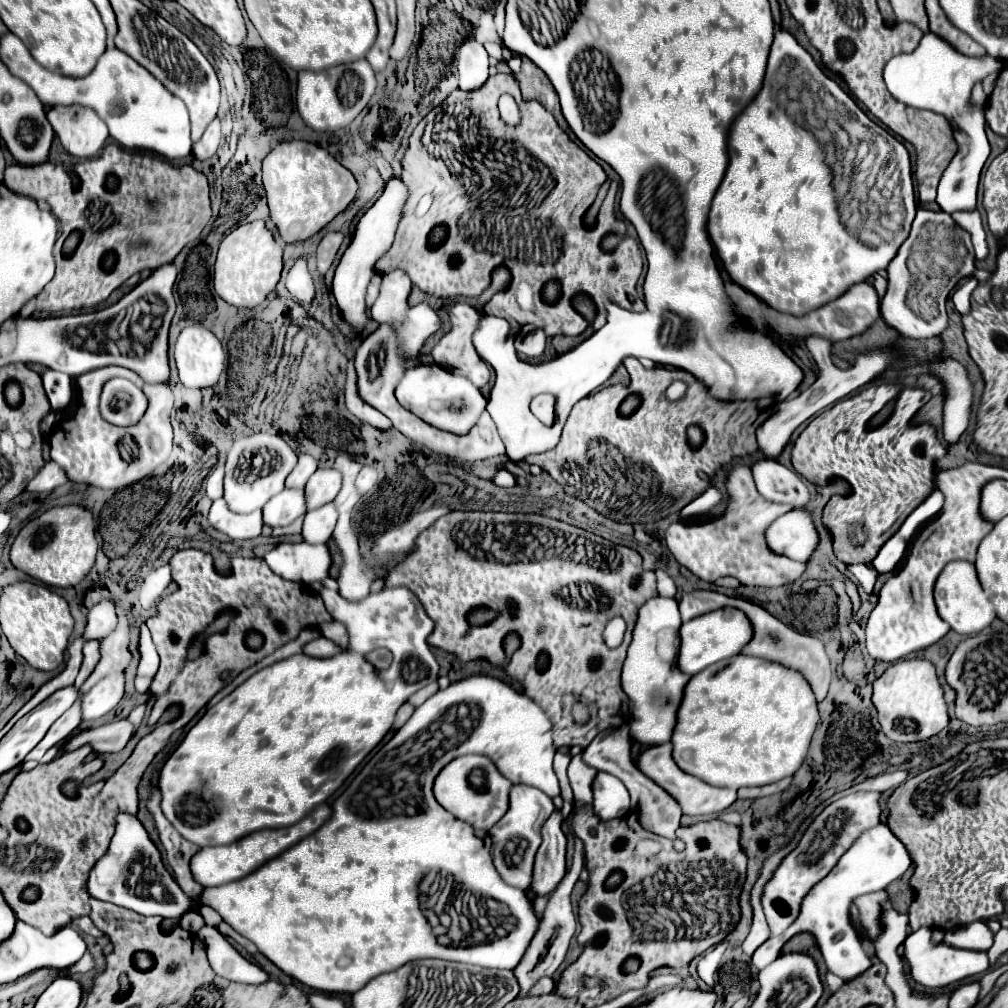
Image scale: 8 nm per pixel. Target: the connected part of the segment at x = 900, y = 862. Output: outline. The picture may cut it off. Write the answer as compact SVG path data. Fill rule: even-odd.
M879 823L875 829L869 829L839 859L839 863L833 867L829 877L819 881L819 885L815 885L815 889L811 889L811 893L807 893L807 897L803 899L801 913L799 913L795 925L791 925L783 935L771 937L769 941L765 941L755 951L753 965L757 969L765 969L767 965L771 965L781 955L783 945L793 935L807 931L807 933L811 933L815 937L819 949L823 953L823 959L825 959L825 965L827 965L829 973L841 977L845 983L859 977L873 963L871 963L871 957L865 953L865 949L861 945L855 927L851 925L851 919L849 919L851 901L855 897L859 897L859 895L885 889L889 883L899 879L909 867L911 867L911 857L909 857L905 845L893 835L893 831L885 823Z

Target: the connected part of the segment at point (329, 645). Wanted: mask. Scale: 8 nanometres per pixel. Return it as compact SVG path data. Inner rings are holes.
M313 639L311 643L307 643L303 647L303 653L305 655L311 655L311 657L333 657L335 653L343 651L343 647L335 645L333 641L327 641L327 639Z

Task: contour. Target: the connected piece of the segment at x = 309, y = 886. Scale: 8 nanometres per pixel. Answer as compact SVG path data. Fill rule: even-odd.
M477 673L451 683L447 689L439 689L415 709L411 719L369 759L351 785L337 797L333 803L335 815L331 815L331 821L319 829L319 833L305 837L299 845L287 849L287 853L281 853L275 861L261 865L255 873L239 881L209 887L199 905L209 905L219 911L237 933L253 941L283 973L323 993L355 993L377 975L395 971L417 959L445 959L491 969L515 969L541 923L535 901L527 891L509 887L501 881L491 863L489 835L479 833L469 823L451 815L433 795L433 783L441 769L453 759L469 753L489 757L513 783L537 787L551 799L559 797L559 783L553 771L553 725L549 717L533 699L515 691L505 681ZM429 871L453 873L456 882L465 885L466 891L505 903L517 919L515 931L503 939L477 947L439 945L419 903L419 883Z

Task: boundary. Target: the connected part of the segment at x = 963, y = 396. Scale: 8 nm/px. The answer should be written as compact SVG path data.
M945 359L931 365L931 373L945 381L949 397L943 405L943 439L955 443L969 425L971 403L973 403L973 385L967 379L967 371L961 363Z

